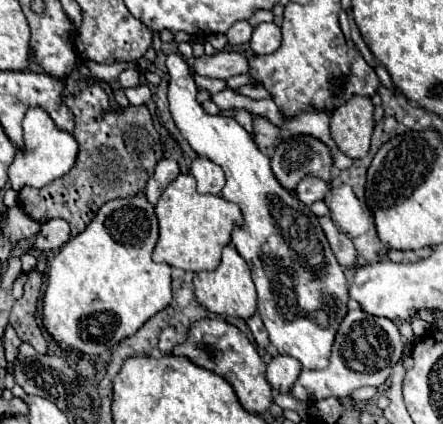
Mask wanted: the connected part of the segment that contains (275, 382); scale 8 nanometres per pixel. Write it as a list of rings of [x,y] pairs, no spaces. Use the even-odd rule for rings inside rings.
[[[277,355],[267,365],[267,381],[279,393],[291,391],[301,373],[301,363],[289,355]]]

